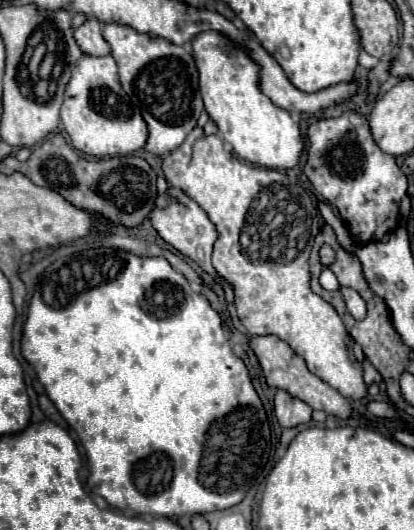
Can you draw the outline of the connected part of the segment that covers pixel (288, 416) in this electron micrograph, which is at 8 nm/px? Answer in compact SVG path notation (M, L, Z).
M278 390L274 396L274 412L276 412L278 424L284 428L306 424L312 418L312 408L284 390Z

